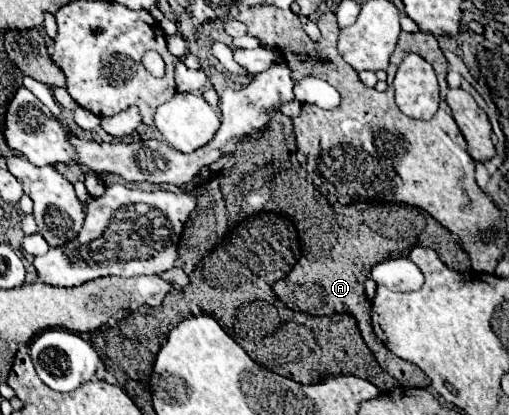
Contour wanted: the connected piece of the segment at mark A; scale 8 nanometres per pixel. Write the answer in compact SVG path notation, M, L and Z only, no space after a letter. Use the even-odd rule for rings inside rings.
M275 111L269 119L269 125L265 127L261 137L247 137L239 143L235 149L237 165L227 177L217 177L207 181L203 193L199 195L197 209L191 213L185 231L181 235L179 243L179 259L183 261L185 273L191 273L195 265L215 249L217 243L223 241L223 235L227 235L229 225L233 227L237 219L227 219L227 207L223 193L235 193L235 191L247 191L247 217L259 213L259 211L279 211L295 223L295 229L299 231L301 241L301 257L293 271L277 281L273 285L275 295L289 307L297 309L301 313L309 315L333 315L333 313L349 313L355 317L357 327L363 335L363 341L375 355L377 363L393 375L403 387L427 387L429 377L413 363L399 359L393 355L373 333L371 327L371 303L365 297L365 281L371 275L371 267L375 263L395 259L395 257L407 257L411 247L431 247L437 251L439 259L455 269L455 271L469 271L469 255L459 247L459 241L453 233L449 233L441 223L437 223L427 211L421 211L417 207L409 207L403 203L391 205L377 205L375 207L375 221L373 211L361 209L361 203L353 205L341 205L335 199L323 195L317 187L315 177L307 177L307 173L301 169L299 161L295 159L295 137L293 137L293 125L291 119L285 117L281 111ZM191 223L197 225L197 231L191 231Z

